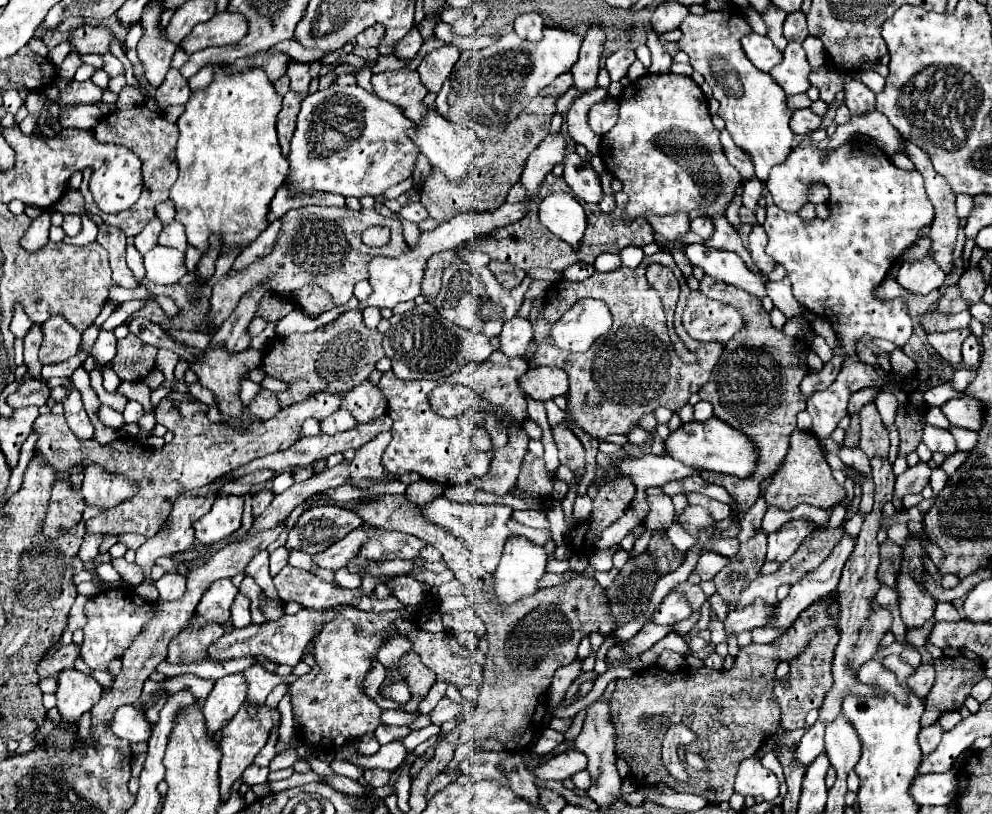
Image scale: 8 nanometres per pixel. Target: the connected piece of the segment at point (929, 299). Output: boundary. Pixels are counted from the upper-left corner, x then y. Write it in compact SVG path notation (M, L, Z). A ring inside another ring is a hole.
M939 290L927 294L927 296L919 296L919 294L913 294L909 292L909 296L905 298L907 304L909 304L909 314L912 318L919 318L922 316L929 308L933 308L933 304L939 300Z

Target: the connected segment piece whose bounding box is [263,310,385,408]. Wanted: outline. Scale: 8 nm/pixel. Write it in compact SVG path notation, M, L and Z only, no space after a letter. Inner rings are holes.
M349 310L325 330L277 336L267 342L263 352L263 370L267 376L289 384L289 390L277 396L279 404L285 408L287 404L303 400L303 396L309 396L311 392L347 392L365 382L375 370L375 364L385 356L381 340L383 334L375 328L365 328L361 312Z

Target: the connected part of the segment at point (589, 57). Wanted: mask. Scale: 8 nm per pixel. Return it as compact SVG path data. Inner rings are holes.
M591 24L585 34L585 40L583 40L579 60L571 68L579 94L597 86L595 82L597 82L599 62L601 62L601 54L603 54L603 44L605 44L605 32L601 30L601 26Z

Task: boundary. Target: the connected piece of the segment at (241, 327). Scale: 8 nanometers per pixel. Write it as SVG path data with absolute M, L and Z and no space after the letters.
M251 292L251 296L243 296L243 300L239 302L239 308L213 334L211 344L225 346L225 350L231 354L243 352L251 340L247 334L247 326L255 316L255 308L257 308L261 296L263 296L263 292Z

